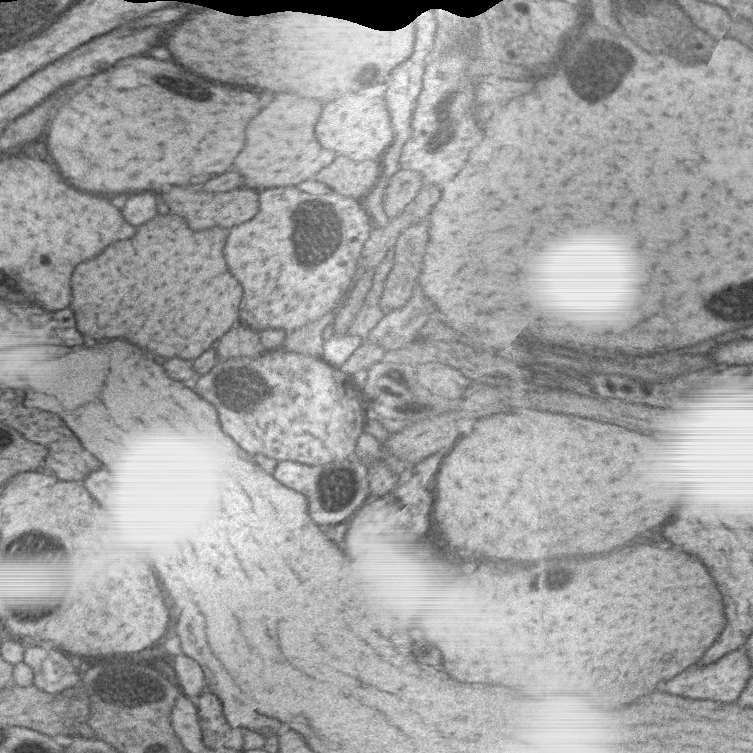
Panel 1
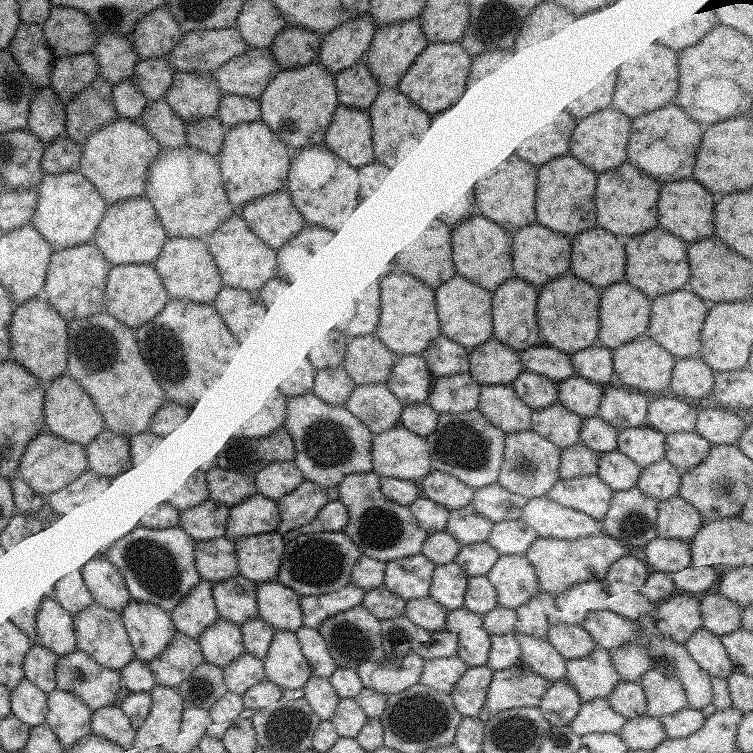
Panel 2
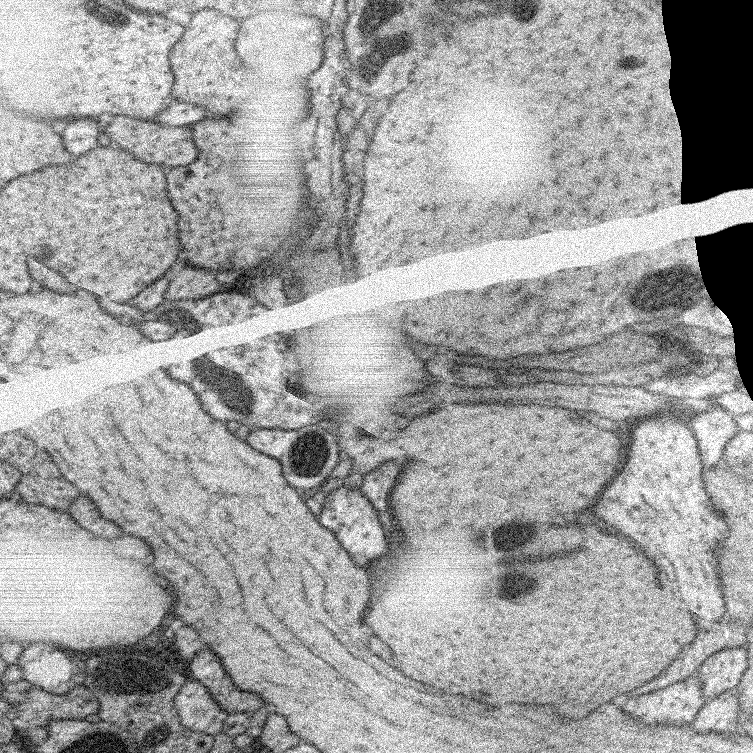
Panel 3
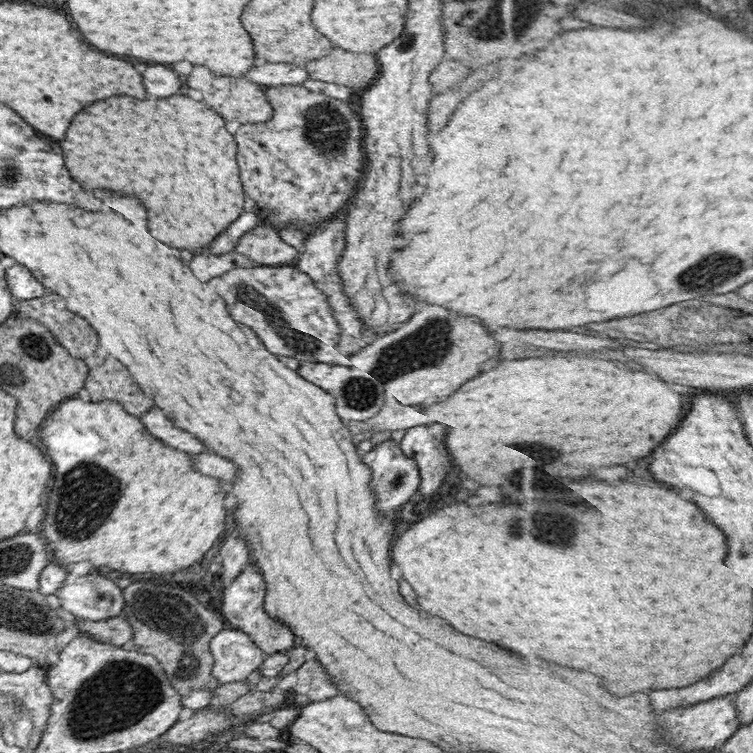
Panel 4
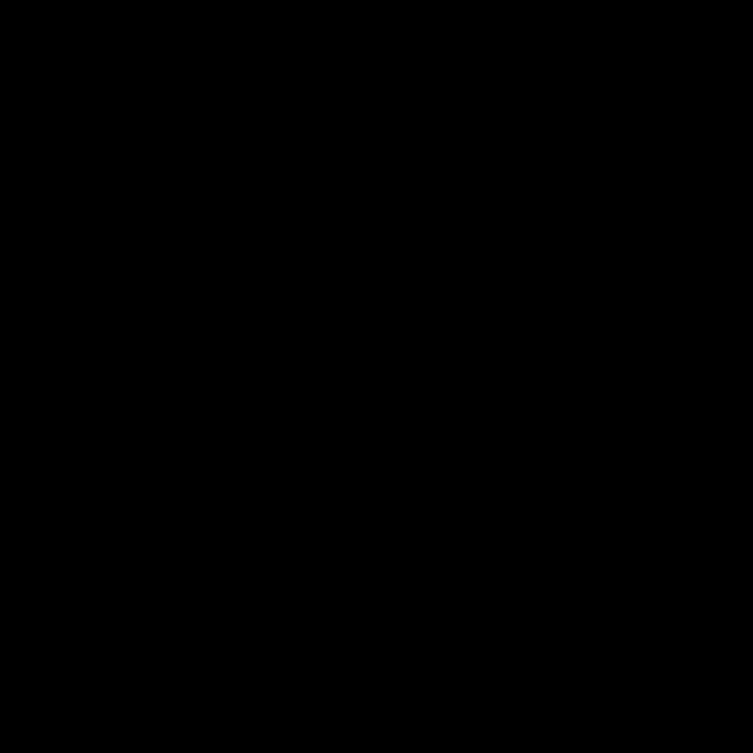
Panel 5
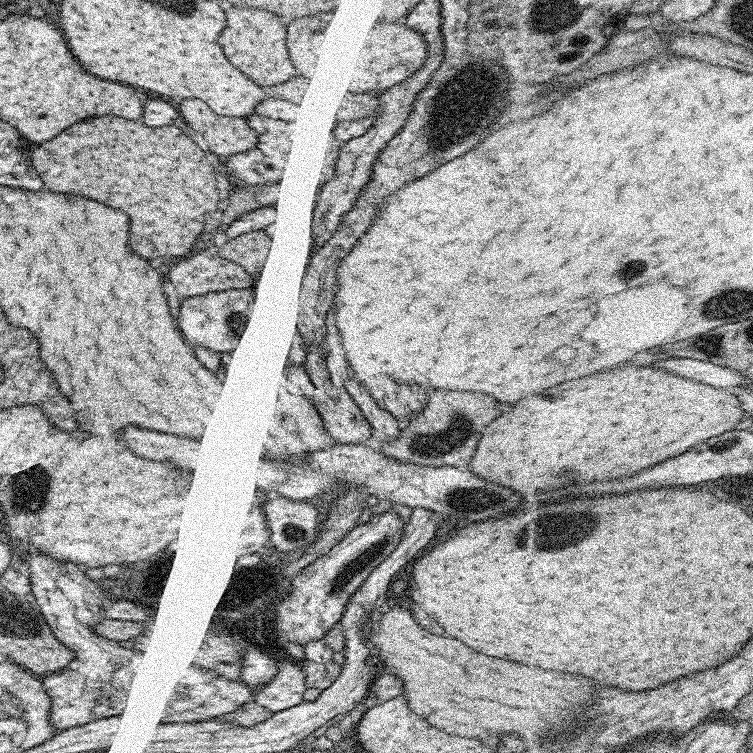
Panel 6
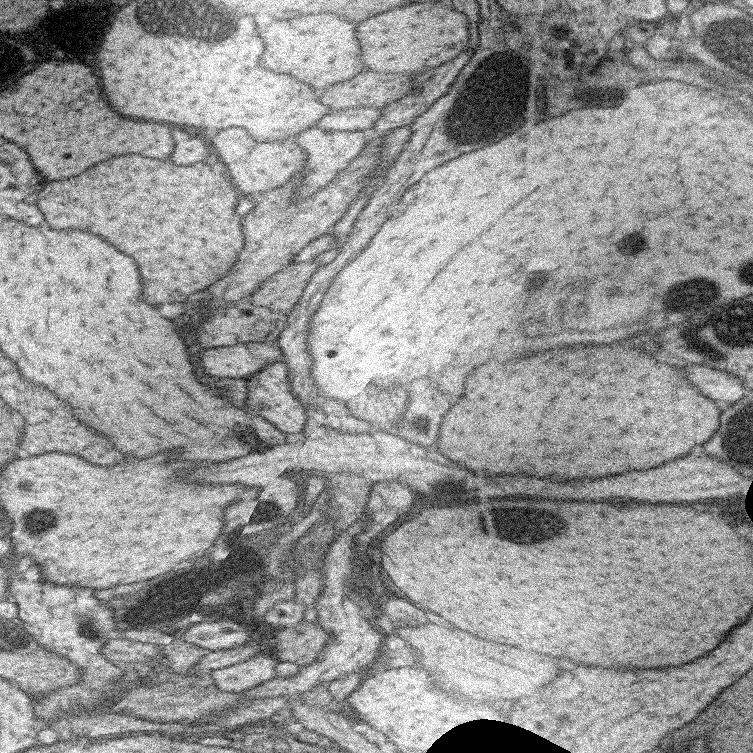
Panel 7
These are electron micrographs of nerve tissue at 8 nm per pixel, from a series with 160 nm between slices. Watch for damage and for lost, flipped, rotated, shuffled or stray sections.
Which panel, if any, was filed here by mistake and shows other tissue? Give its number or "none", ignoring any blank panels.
2

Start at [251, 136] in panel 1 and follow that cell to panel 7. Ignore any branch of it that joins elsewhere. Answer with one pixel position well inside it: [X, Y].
[312, 46]

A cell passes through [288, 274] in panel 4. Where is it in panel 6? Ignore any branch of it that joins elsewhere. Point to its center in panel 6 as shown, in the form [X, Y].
[224, 321]

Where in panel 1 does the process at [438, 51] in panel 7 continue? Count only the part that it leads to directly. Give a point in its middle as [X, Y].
[357, 127]

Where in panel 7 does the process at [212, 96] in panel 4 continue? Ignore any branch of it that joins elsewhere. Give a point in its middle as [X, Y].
[255, 168]

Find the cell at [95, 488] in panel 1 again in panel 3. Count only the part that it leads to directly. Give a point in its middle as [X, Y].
[85, 515]

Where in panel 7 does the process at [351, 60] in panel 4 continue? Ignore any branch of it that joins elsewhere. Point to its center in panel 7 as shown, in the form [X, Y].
[365, 90]

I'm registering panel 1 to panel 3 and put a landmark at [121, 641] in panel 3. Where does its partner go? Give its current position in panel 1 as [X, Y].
[129, 649]

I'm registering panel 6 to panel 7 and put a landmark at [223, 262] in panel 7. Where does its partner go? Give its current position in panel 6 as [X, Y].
[204, 212]

